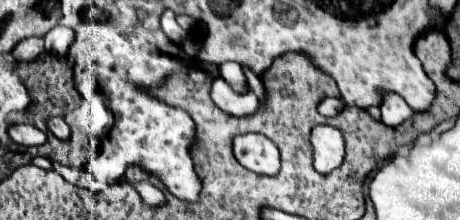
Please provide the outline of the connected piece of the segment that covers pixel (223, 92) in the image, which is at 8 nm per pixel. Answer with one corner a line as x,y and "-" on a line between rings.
222,77
212,83
212,99
224,113
234,117
252,115
258,109
258,97
250,87
244,93
236,93
232,85

